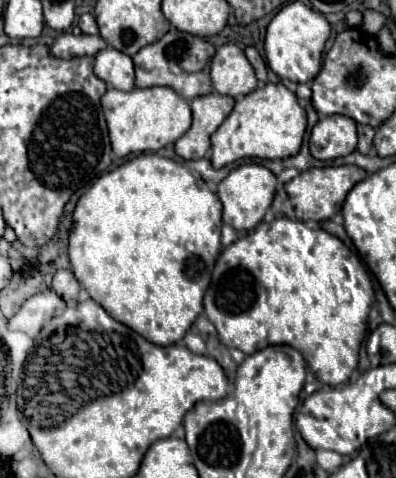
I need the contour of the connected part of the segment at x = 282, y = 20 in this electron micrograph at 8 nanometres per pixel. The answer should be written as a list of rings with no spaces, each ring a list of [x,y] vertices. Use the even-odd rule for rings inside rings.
[[[292,1],[284,5],[268,25],[264,45],[268,67],[280,79],[290,79],[294,83],[308,83],[314,79],[314,75],[318,75],[322,67],[322,51],[328,37],[330,37],[330,23],[326,21],[326,17],[300,1]]]

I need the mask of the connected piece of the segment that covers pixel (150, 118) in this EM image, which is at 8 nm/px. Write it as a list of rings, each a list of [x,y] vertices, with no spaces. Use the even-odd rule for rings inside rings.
[[[136,87],[132,91],[108,89],[102,97],[102,111],[106,115],[108,135],[116,157],[158,151],[168,143],[180,139],[190,129],[192,123],[192,111],[188,101],[170,87],[150,87],[150,89]]]

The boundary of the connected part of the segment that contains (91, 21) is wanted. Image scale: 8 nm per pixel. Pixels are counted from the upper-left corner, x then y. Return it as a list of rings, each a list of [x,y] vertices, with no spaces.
[[[90,13],[80,15],[78,25],[80,25],[80,29],[82,29],[82,33],[84,33],[84,35],[98,35],[98,25],[96,25],[96,19],[94,19]]]

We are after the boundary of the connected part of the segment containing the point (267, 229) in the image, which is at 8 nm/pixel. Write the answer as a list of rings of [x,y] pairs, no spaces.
[[[280,217],[280,219],[274,219],[270,225],[268,223],[260,223],[254,231],[250,231],[248,235],[244,235],[242,239],[238,239],[236,243],[232,243],[230,247],[226,247],[216,265],[214,265],[214,271],[212,271],[212,283],[204,295],[204,313],[206,317],[214,323],[216,331],[218,331],[218,337],[220,341],[226,345],[226,347],[236,347],[244,353],[254,353],[254,351],[260,351],[268,345],[290,345],[294,347],[296,351],[300,351],[308,363],[308,367],[314,371],[316,379],[320,383],[326,383],[326,385],[340,385],[340,383],[346,383],[350,379],[350,373],[356,369],[358,365],[358,351],[360,351],[360,343],[364,339],[364,333],[366,333],[366,319],[368,319],[368,313],[375,301],[374,290],[367,272],[366,267],[338,237],[330,235],[327,231],[314,231],[314,229],[308,229],[301,221],[292,221],[292,219],[286,219],[286,217]]]

